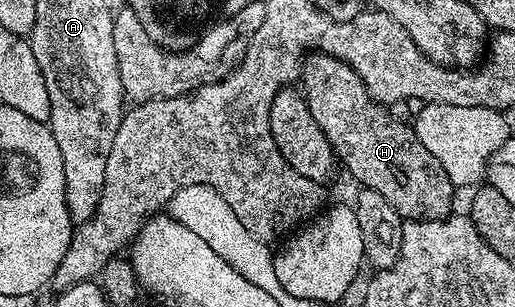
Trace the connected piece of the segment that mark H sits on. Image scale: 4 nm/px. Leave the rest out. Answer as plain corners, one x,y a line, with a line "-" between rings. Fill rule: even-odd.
307,54
300,63
301,83
300,94
306,100
316,125
320,125
320,129
328,137
337,162
341,166
342,163
346,166
347,173
356,182
362,183
358,185
367,191
380,193
380,197
384,197
384,201
388,201
388,205
396,209
403,221
444,219
455,210
456,188
451,183
448,173
444,173
440,161
436,161
436,157
432,157
432,153
424,149
420,137
416,137
413,126
406,119
397,119
390,112
389,106
375,103
370,98
364,81
360,81
358,74
347,63
331,55

